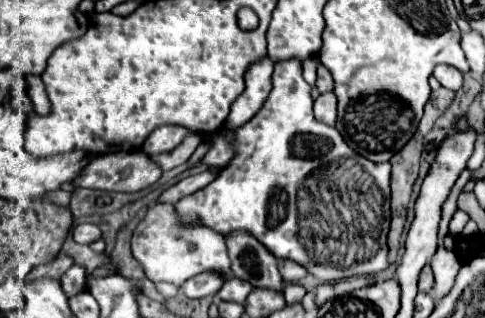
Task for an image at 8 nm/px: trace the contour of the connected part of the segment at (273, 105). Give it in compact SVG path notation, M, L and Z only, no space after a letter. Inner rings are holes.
M298 59L274 65L272 93L266 105L246 125L236 129L236 151L236 157L216 181L174 205L182 225L210 227L224 237L234 231L246 231L276 259L300 263L320 283L340 281L352 275L374 275L390 265L386 243L390 229L390 163L370 163L354 153L334 127L316 121L310 85L302 77L302 63ZM312 171L316 171L308 179L312 183L300 185ZM306 193L314 195L306 197ZM298 199L302 217L328 219L342 233L348 247L366 247L370 229L374 241L370 255L350 267L314 263L298 241Z

